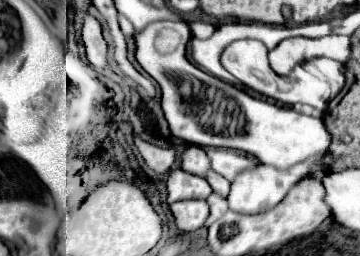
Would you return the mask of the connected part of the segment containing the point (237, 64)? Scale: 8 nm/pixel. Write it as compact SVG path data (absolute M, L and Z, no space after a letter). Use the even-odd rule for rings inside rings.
M258 40L232 42L222 54L222 64L244 86L248 86L254 92L264 94L272 100L278 100L286 106L300 102L300 104L310 104L318 110L324 110L328 106L328 102L344 88L344 64L342 62L336 62L336 60L330 60L330 58L314 58L314 60L308 60L308 62L296 66L292 70L292 74L278 76L268 64L266 46Z

